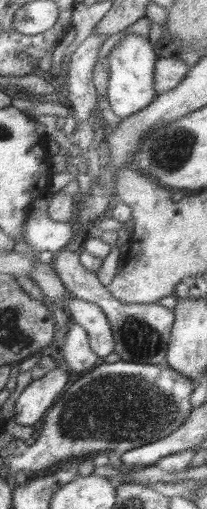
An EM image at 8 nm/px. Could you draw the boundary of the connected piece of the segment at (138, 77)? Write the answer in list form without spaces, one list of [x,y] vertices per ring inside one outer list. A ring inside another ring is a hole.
[[[129,34],[109,51],[107,58],[109,74],[106,98],[116,121],[145,108],[157,94],[154,87],[154,66],[158,56],[153,53],[148,38]]]

